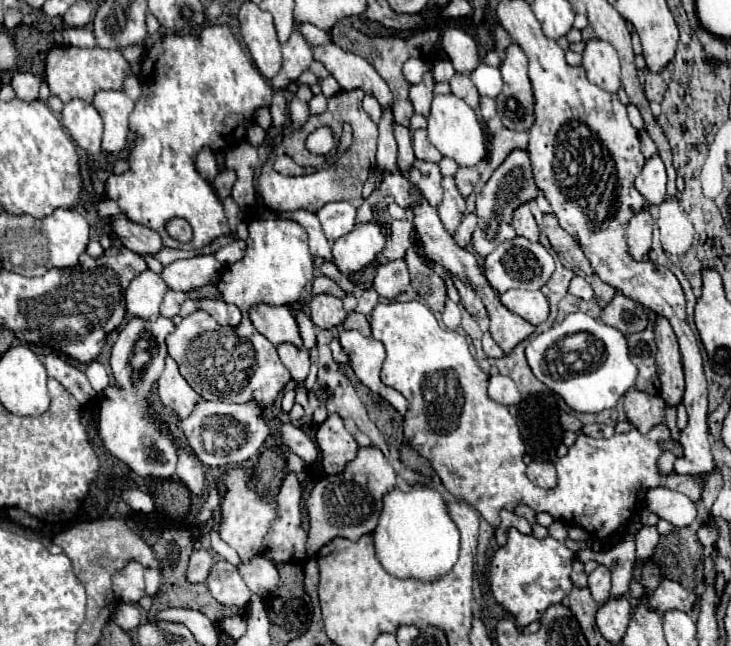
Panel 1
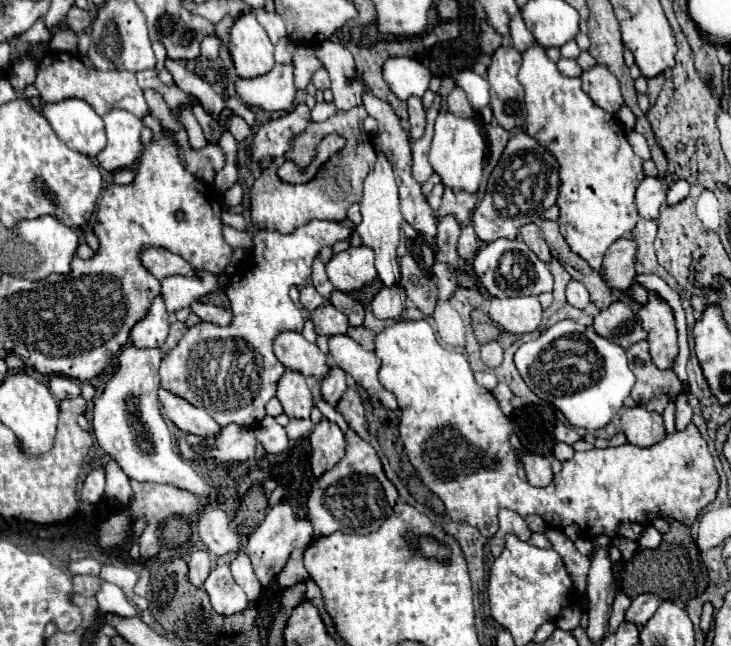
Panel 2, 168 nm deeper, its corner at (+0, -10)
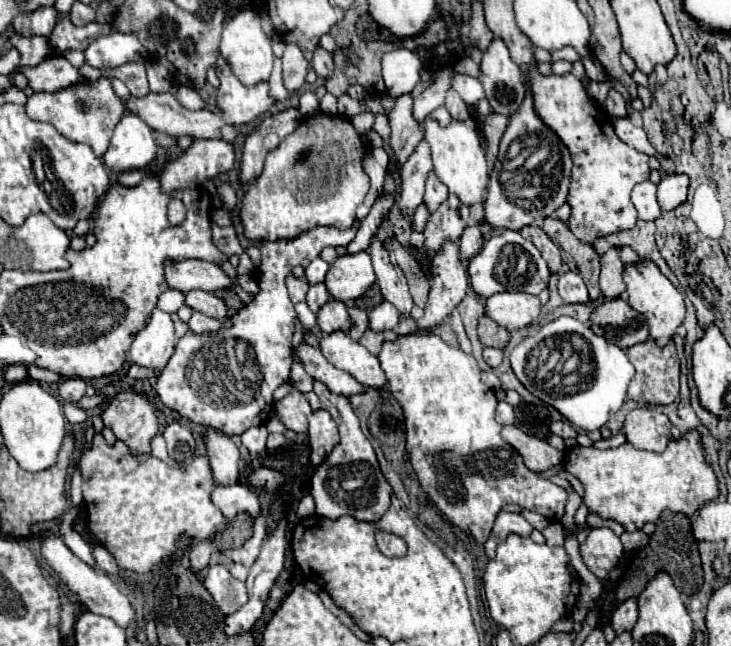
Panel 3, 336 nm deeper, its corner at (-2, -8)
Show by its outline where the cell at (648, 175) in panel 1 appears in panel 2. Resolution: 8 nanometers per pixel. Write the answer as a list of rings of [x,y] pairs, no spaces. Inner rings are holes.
[[[645,176],[645,180],[637,186],[637,194],[635,194],[635,204],[637,204],[639,216],[647,218],[647,220],[657,220],[665,198],[667,198],[665,184],[659,178]]]

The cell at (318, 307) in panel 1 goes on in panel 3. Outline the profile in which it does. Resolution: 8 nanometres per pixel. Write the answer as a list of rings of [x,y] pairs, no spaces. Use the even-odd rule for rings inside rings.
[[[329,300],[319,312],[317,312],[317,326],[321,332],[335,332],[343,330],[349,332],[351,318],[347,312],[347,306],[339,300]]]

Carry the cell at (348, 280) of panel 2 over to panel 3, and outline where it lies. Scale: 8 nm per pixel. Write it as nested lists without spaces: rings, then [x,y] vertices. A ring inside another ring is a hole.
[[[367,252],[339,256],[327,272],[325,286],[331,298],[349,302],[367,292],[375,282],[375,272],[371,266],[371,256]]]

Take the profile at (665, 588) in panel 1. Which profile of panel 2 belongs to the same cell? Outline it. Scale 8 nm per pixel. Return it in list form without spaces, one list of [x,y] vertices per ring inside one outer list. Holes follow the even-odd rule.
[[[639,594],[637,598],[633,598],[627,614],[625,614],[625,620],[637,624],[637,626],[643,626],[647,624],[647,620],[655,614],[655,610],[659,608],[659,604],[663,602],[663,598],[659,596],[653,596],[653,594]]]

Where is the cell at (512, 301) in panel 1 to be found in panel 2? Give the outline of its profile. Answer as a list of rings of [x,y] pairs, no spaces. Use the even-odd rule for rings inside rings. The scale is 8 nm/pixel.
[[[535,296],[523,298],[493,298],[489,316],[511,334],[527,334],[539,328],[543,308]]]

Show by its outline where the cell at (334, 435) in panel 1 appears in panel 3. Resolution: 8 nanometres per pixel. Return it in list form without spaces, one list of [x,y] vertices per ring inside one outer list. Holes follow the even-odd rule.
[[[315,410],[309,416],[309,444],[311,444],[311,462],[319,466],[325,456],[339,442],[337,422],[327,410]]]

